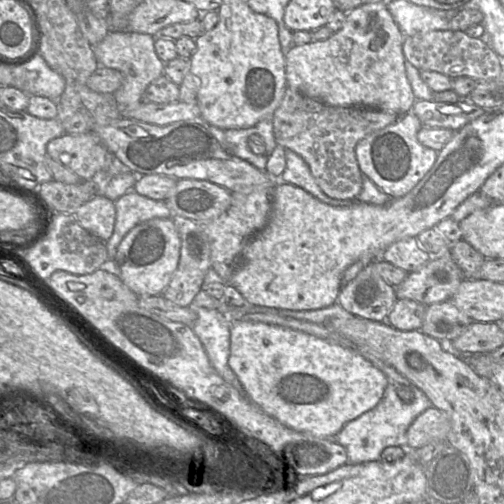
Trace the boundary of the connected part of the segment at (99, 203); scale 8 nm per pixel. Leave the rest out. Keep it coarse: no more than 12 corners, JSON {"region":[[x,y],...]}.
{"region":[[95,195],[74,214],[106,242],[116,221],[115,201]]}

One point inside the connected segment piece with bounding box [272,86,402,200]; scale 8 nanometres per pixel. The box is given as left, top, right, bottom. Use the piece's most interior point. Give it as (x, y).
(325, 136)

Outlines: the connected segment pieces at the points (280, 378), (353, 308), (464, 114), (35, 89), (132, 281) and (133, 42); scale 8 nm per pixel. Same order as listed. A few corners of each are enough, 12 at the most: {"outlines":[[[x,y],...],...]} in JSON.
{"outlines":[[[231,320],[229,366],[286,427],[334,438],[386,375],[361,354]],[[371,260],[339,292],[337,303],[385,322],[398,300]],[[417,100],[413,112],[425,128],[454,132],[486,110],[470,100]],[[37,53],[11,67],[13,87],[57,101],[65,79]],[[172,219],[136,225],[116,251],[138,297],[161,295],[178,267]],[[109,31],[93,47],[100,66],[116,69],[113,93],[136,109],[149,84],[164,73],[155,37]]]}

